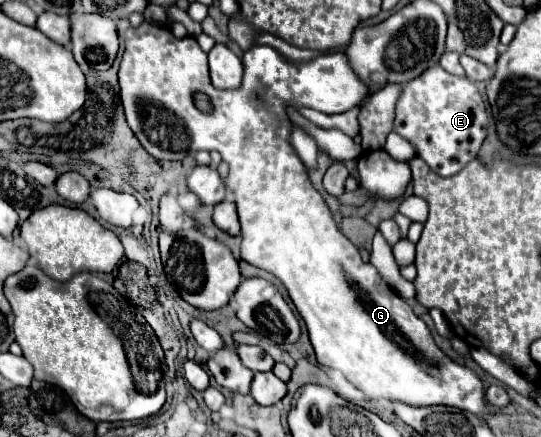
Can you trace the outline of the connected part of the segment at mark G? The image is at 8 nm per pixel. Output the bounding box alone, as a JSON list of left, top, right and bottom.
[118,21,492,415]

